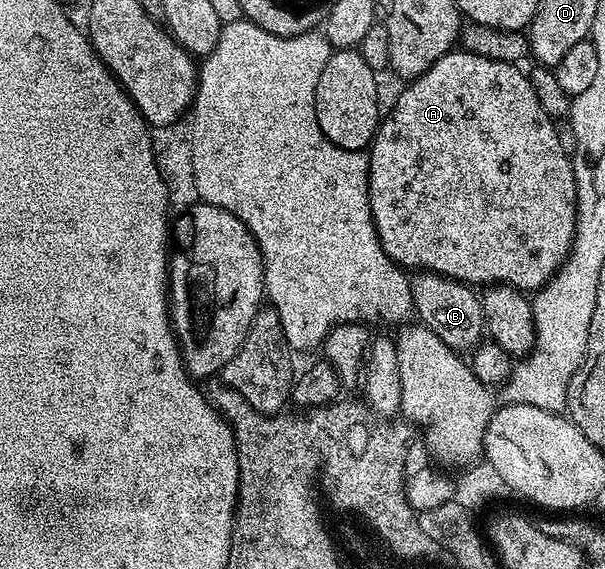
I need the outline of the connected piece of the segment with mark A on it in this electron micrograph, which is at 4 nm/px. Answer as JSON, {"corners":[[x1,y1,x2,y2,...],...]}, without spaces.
{"corners":[[454,48,449,53,444,54,439,60,435,60,435,64,431,64,431,68,427,68,427,72,423,72,418,78,412,79,408,83,409,86,397,99,393,102,393,107,388,107,387,113,382,117,378,127,377,134,373,137,371,145,368,147,369,155,369,203,371,204,371,216,373,223,377,229,377,239,381,241,383,252,387,252,387,256,392,262,404,268,409,272,428,272,431,274,442,274,448,278,454,278,457,282,466,283,474,288,488,288,494,284,503,286,514,286,516,290,522,292,536,292,553,279,557,269,563,265,565,259,569,257,569,250,573,246,573,237,575,236,575,228,577,227,577,189,575,188,575,172,573,171,573,163,570,155,567,153,567,146,561,143,561,138,557,135,554,119,549,118,547,112,543,110,539,99,535,94,532,84,529,82,529,75,525,70,521,71,520,65,511,62,500,62,499,60,486,60,484,56,475,56,467,53,466,50]]}

